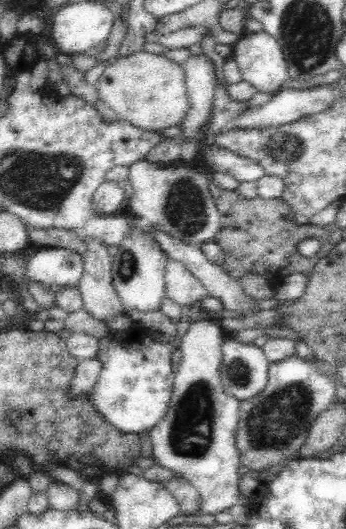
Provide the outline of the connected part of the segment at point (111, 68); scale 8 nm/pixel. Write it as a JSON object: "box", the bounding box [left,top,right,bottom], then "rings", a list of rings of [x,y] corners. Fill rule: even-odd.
{"box":[95,50,189,131],"rings":[[[145,50],[109,63],[95,84],[100,101],[113,109],[121,120],[144,130],[155,131],[178,125],[189,109],[183,67]]]}

